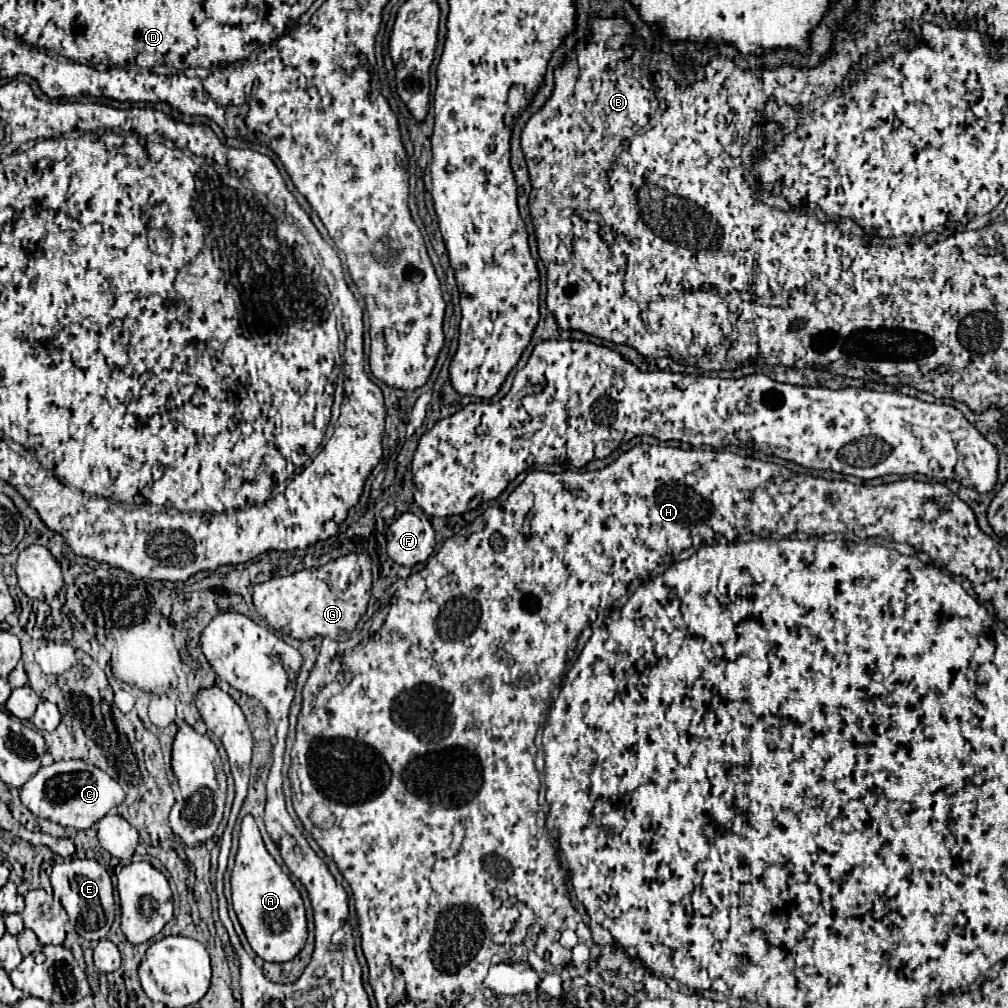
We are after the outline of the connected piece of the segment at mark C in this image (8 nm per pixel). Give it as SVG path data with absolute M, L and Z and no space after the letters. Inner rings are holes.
M59 761L47 767L41 767L23 787L21 801L37 817L51 819L63 827L73 827L77 831L89 829L97 823L111 807L119 805L125 799L121 785L111 779L105 771L89 765L85 761Z

